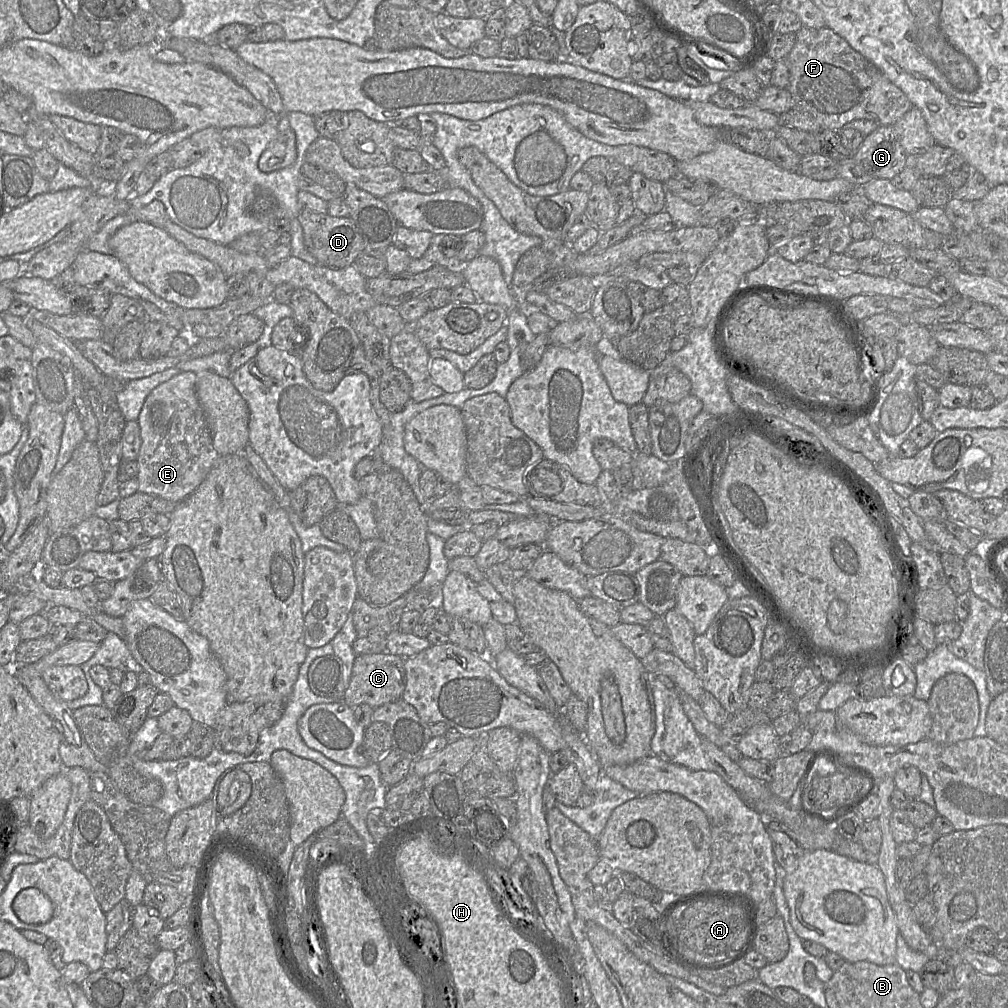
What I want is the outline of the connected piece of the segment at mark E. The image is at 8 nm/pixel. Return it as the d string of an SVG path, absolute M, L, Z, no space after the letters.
M182 371L158 385L145 399L137 420L141 436L137 491L180 502L201 484L221 456L213 446L196 394L196 380L195 372Z

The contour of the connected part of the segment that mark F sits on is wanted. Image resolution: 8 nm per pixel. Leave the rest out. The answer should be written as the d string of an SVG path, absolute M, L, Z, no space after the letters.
M802 26L795 34L795 44L786 57L790 72L788 90L794 100L794 107L812 115L823 129L841 131L845 124L860 119L873 121L878 126L893 126L913 108L901 89L832 29Z

